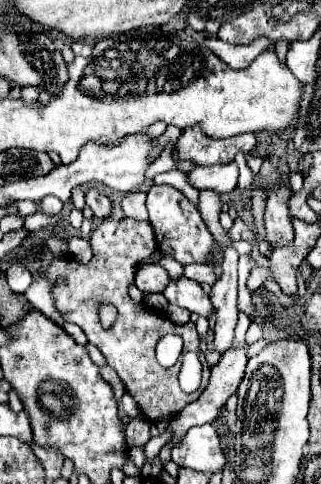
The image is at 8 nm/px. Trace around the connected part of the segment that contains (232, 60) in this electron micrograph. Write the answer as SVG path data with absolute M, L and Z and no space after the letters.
M260 36L256 38L254 42L246 44L246 46L234 46L234 44L228 44L228 42L222 42L218 38L208 38L206 40L206 46L216 54L220 56L230 68L246 68L260 52L268 50L270 46L270 40Z

